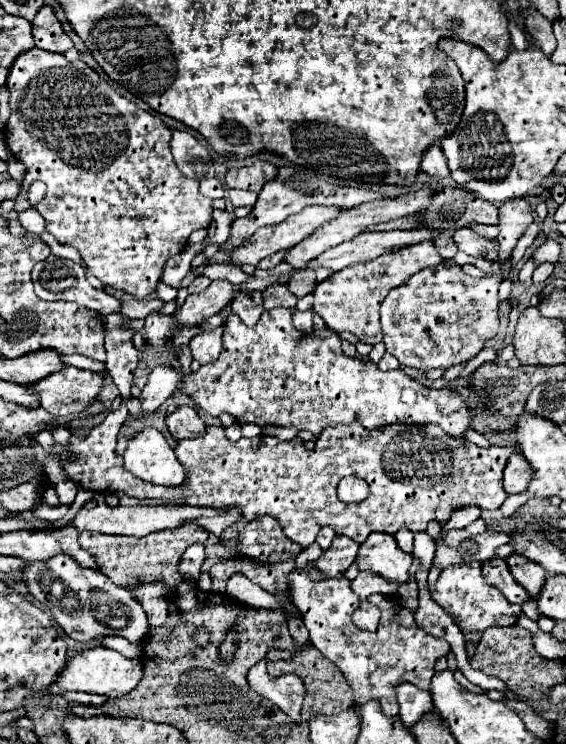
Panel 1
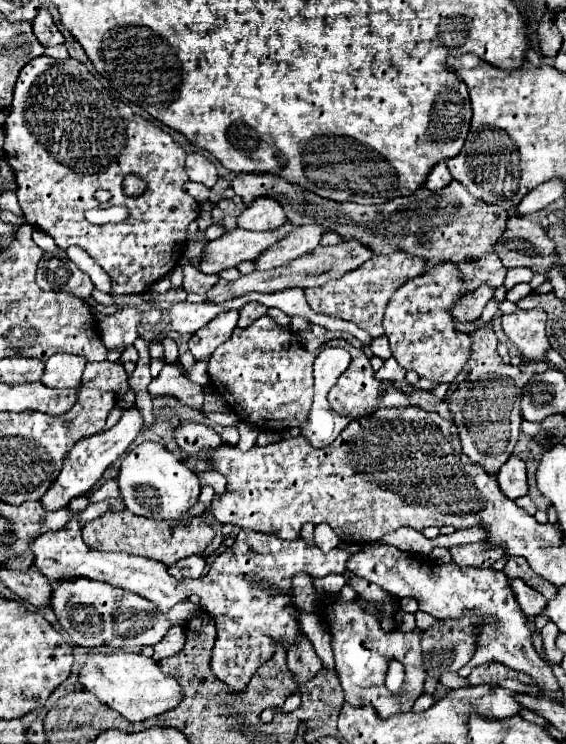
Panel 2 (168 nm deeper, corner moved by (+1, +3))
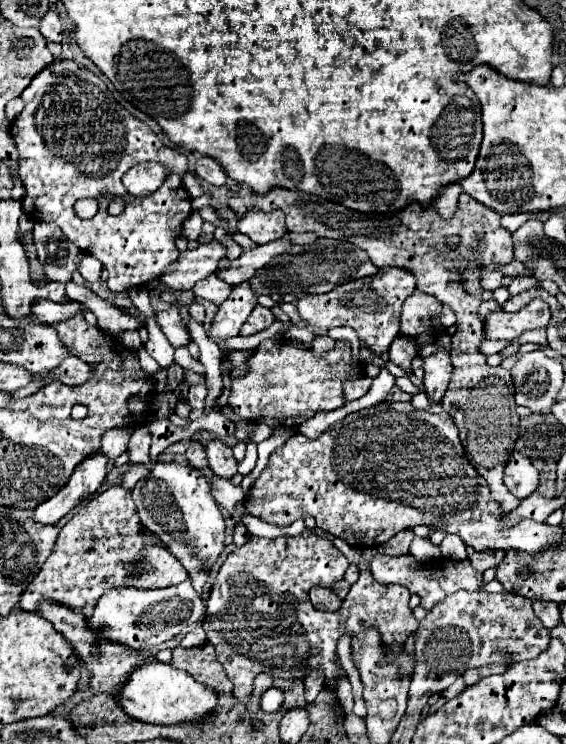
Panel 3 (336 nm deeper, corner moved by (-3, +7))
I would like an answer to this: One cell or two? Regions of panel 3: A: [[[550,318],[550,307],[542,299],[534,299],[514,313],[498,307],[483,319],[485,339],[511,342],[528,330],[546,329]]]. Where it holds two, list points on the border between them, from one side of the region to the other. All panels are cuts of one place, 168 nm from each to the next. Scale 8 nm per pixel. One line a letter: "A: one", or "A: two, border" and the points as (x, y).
A: one

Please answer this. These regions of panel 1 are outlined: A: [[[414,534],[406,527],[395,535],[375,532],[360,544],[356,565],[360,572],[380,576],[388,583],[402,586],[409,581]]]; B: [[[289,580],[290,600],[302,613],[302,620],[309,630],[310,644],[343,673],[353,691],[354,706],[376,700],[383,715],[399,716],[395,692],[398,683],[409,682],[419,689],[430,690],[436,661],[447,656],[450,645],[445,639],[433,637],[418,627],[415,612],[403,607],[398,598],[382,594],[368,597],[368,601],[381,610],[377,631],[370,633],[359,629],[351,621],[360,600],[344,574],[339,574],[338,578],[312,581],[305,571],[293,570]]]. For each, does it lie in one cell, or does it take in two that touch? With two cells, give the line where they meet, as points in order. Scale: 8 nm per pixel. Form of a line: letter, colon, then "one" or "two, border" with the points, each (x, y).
A: two, border (394, 535), (396, 543), (403, 550), (411, 554)
B: one

